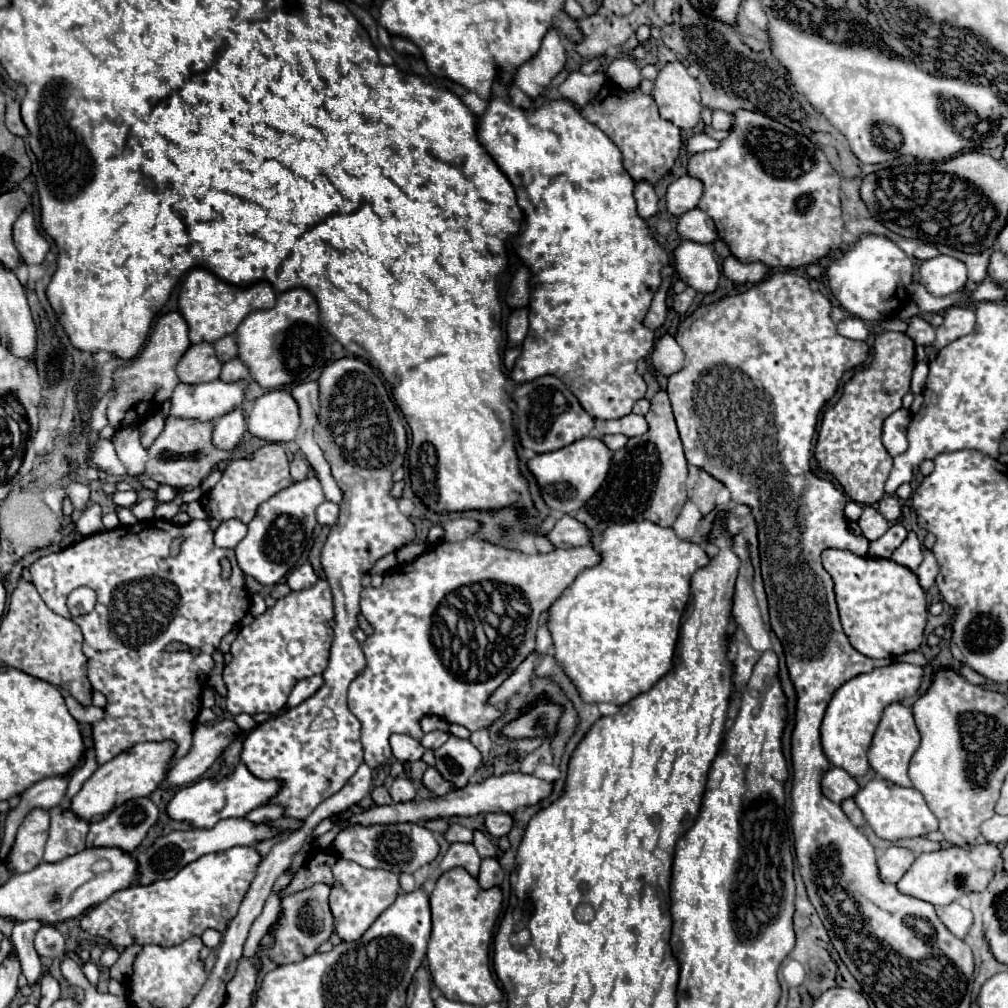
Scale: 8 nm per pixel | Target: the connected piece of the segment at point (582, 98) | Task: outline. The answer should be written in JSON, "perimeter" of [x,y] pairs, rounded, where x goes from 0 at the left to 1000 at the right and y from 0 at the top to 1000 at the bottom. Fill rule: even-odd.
{"perimeter":[[[567,71],[554,87],[554,91],[558,93],[558,97],[565,99],[571,105],[579,105],[585,99],[589,99],[599,83],[601,75],[597,71],[589,71],[585,75],[577,73],[577,71]]]}

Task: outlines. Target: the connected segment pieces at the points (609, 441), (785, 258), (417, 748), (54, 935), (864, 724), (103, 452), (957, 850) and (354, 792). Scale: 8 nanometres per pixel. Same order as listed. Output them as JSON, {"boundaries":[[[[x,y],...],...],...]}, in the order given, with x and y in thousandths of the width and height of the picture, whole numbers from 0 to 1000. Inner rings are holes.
{"boundaries":[[[[607,431],[607,433],[599,433],[597,435],[599,437],[599,440],[609,448],[609,446],[615,446],[615,444],[619,444],[621,442],[621,438],[623,438],[623,435],[619,433],[619,431]]],[[[732,109],[724,135],[714,147],[688,153],[683,161],[683,173],[698,181],[698,192],[692,206],[710,222],[714,236],[734,260],[756,260],[766,268],[792,266],[812,260],[815,254],[835,244],[835,206],[833,206],[833,173],[825,169],[817,151],[798,133],[754,113]]],[[[391,728],[391,730],[387,730],[387,740],[389,740],[391,752],[397,754],[397,756],[417,754],[419,748],[421,748],[421,744],[423,744],[415,734],[411,734],[411,732],[403,730],[403,728]]],[[[42,917],[42,921],[38,923],[36,931],[34,931],[34,940],[38,944],[38,948],[46,948],[46,950],[58,950],[63,944],[63,929],[52,919],[52,917]]],[[[885,657],[883,661],[869,663],[867,667],[851,669],[849,673],[833,681],[819,702],[815,722],[813,722],[815,742],[823,758],[837,762],[847,772],[857,770],[863,764],[859,746],[863,742],[863,736],[873,716],[877,700],[881,700],[883,696],[893,696],[895,692],[909,688],[913,683],[913,677],[915,677],[913,661]]],[[[99,437],[93,440],[91,456],[93,456],[95,464],[99,464],[107,470],[115,470],[115,472],[125,470],[125,464],[121,464],[121,458],[117,456],[117,452],[113,448],[113,440],[109,437]]],[[[964,837],[964,841],[954,841],[954,839],[940,839],[940,841],[933,841],[929,845],[921,845],[921,847],[913,847],[907,857],[903,859],[903,863],[895,869],[895,873],[891,875],[891,883],[919,893],[927,899],[937,899],[946,895],[950,889],[954,889],[956,885],[974,885],[984,869],[988,867],[988,863],[994,863],[996,853],[994,853],[994,845],[988,837]]],[[[359,756],[353,768],[343,776],[343,780],[325,794],[327,806],[341,806],[345,804],[345,800],[363,792],[367,788],[367,778],[369,778],[369,764],[365,762],[363,756]]]]}

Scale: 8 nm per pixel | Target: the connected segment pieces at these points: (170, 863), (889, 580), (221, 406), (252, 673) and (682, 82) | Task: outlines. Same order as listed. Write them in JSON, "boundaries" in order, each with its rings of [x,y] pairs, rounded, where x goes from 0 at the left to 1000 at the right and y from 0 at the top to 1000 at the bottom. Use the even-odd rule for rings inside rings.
{"boundaries":[[[[226,812],[226,813],[218,813],[212,821],[208,823],[187,823],[187,825],[169,825],[165,829],[159,829],[149,841],[141,843],[135,847],[137,853],[137,863],[139,863],[139,877],[149,877],[153,873],[161,873],[161,871],[171,871],[179,861],[183,861],[185,857],[192,855],[194,851],[198,851],[200,847],[208,847],[208,845],[218,845],[218,843],[226,843],[230,839],[250,839],[256,833],[268,831],[272,829],[274,823],[266,821],[262,817],[250,817],[242,812]]],[[[817,546],[815,560],[827,573],[833,615],[843,639],[861,653],[889,653],[913,643],[921,597],[911,571],[887,556],[853,554],[841,546]]],[[[218,375],[204,381],[179,379],[171,391],[169,411],[177,415],[214,417],[240,401],[244,383],[242,377],[222,379]]],[[[323,575],[298,587],[288,587],[278,593],[262,609],[254,611],[248,621],[242,621],[230,637],[230,657],[222,663],[222,677],[226,683],[224,704],[228,708],[276,708],[292,679],[300,673],[319,669],[325,661],[329,639],[329,587]]],[[[667,62],[667,63],[657,65],[657,69],[653,71],[653,77],[649,79],[647,97],[653,103],[655,115],[659,119],[665,119],[673,127],[683,129],[683,127],[688,127],[694,121],[694,109],[696,109],[696,103],[694,103],[694,83],[692,83],[690,77],[687,77],[683,73],[683,69],[681,69],[681,65],[677,62]]]]}

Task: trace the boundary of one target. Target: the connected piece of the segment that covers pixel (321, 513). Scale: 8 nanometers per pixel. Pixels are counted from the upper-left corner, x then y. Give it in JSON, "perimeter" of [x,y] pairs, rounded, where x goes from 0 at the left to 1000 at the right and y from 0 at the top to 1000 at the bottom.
{"perimeter":[[[319,498],[313,504],[313,516],[323,522],[331,522],[335,518],[335,500],[331,498]]]}

